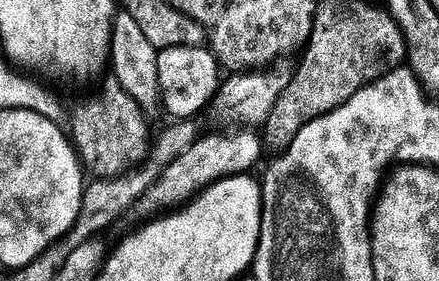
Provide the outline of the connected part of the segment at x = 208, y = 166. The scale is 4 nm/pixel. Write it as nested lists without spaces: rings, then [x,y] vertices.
[[[241,128],[239,132],[225,132],[223,134],[202,135],[177,157],[163,172],[155,185],[134,203],[129,214],[145,222],[168,210],[173,210],[192,201],[211,183],[219,179],[229,178],[231,175],[250,173],[252,167],[265,154],[262,137],[251,128]]]

